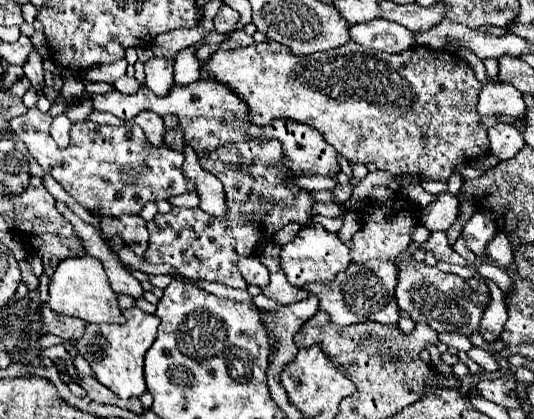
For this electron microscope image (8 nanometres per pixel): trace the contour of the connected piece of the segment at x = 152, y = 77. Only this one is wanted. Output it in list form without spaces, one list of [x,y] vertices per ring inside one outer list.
[[[153,56],[145,62],[145,74],[147,74],[147,88],[151,88],[157,96],[167,96],[167,92],[173,86],[173,58]]]

